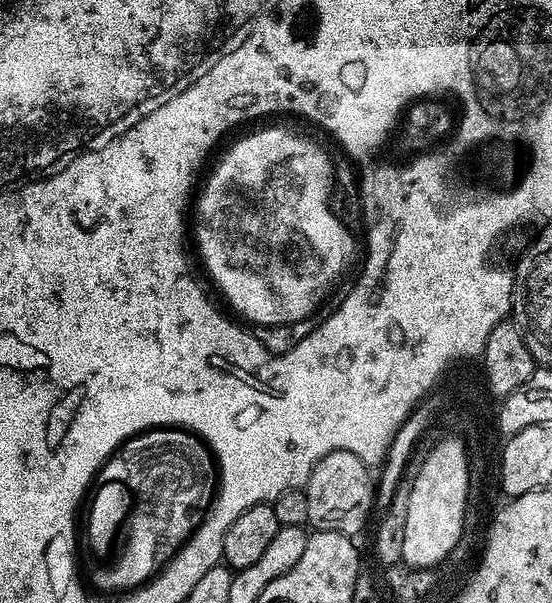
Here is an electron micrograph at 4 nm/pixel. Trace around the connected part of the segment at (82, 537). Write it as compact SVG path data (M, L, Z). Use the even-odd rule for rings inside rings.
M94 467L91 472L91 481L88 482L86 492L82 495L82 503L78 505L74 515L74 526L76 529L77 559L85 570L108 570L114 568L116 562L120 562L120 556L124 554L136 526L136 518L140 518L138 508L128 508L128 496L124 488L120 488L116 482L110 482L102 472Z

